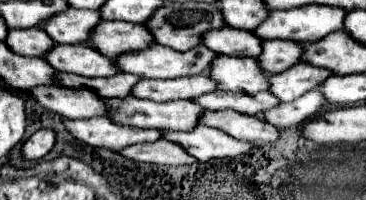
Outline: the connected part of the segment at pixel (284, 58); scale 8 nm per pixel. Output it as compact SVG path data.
M262 41L262 53L256 57L260 69L268 75L286 71L292 63L298 63L296 51L300 51L298 43L284 43L284 41Z

